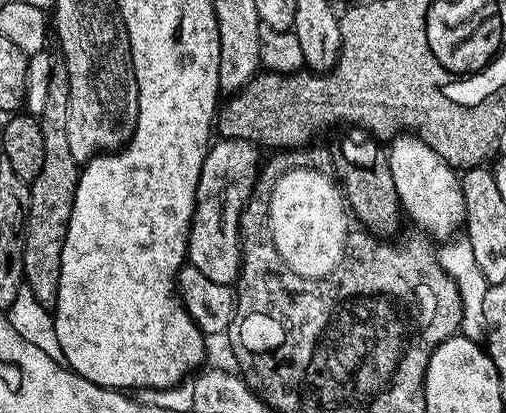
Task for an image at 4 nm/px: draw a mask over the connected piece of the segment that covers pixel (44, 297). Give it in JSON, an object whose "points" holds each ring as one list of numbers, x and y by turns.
{"points":[[62,62,53,63,50,94,46,94,46,107,38,118,42,126,42,142,46,142,46,158,42,158,38,178,30,181,30,206,24,229,24,284,32,291,34,298,38,298,41,306,52,306,56,302,62,248,76,184,80,181,80,168,74,154,70,154,70,142,66,138,66,109,69,108,70,90,66,66]]}

